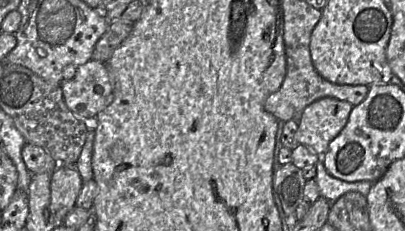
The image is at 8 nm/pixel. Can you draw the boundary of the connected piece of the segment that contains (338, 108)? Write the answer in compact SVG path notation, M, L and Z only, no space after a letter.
M321 98L309 104L299 115L296 139L299 144L314 150L318 155L324 155L330 142L342 131L348 122L353 106L336 98Z

